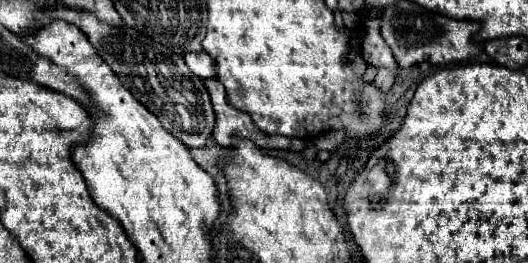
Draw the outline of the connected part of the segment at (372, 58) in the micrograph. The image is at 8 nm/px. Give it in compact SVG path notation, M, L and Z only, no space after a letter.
M367 19L363 23L363 29L365 31L363 31L361 49L363 49L363 57L367 65L373 65L377 69L387 67L397 71L399 67L391 55L391 49L387 47L387 43L383 43L383 37L379 35L379 19Z

